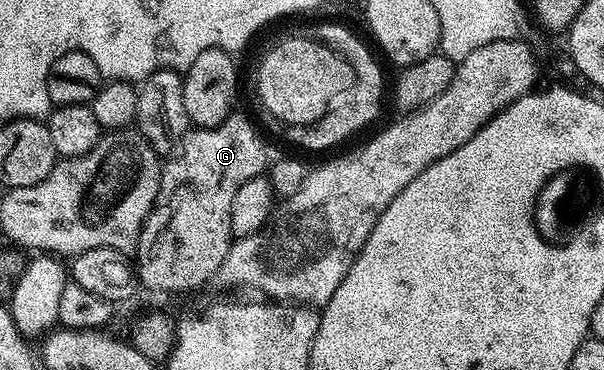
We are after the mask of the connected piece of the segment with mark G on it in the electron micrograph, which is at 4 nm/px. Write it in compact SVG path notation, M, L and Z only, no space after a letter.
M234 116L218 132L201 133L193 128L168 153L161 170L161 183L165 186L173 184L173 193L169 196L169 221L165 224L165 233L154 242L149 256L135 264L144 291L146 288L149 292L193 292L203 287L216 272L218 275L222 271L229 246L235 239L231 230L231 202L235 202L235 194L243 182L262 175L271 164L271 148L254 135L253 123L249 116L244 119Z

